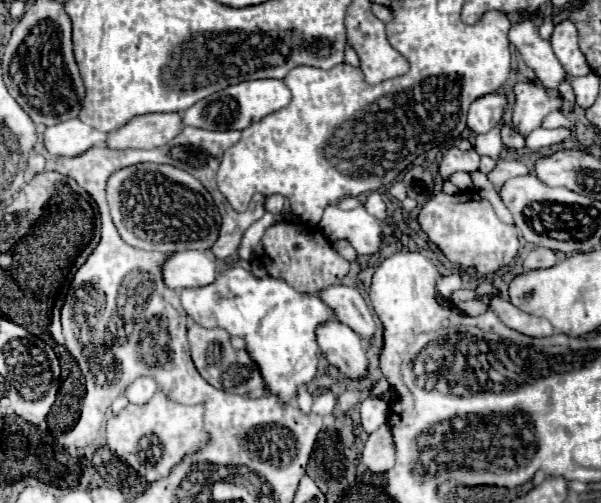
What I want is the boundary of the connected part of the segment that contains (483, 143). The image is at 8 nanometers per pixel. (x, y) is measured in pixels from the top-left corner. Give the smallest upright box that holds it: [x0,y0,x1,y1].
[474,122,504,160]

